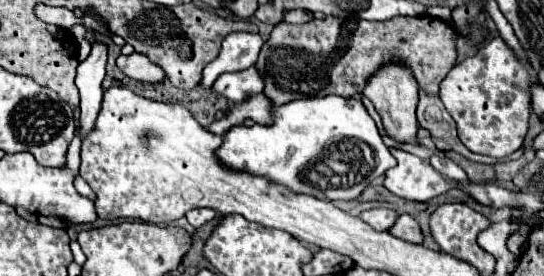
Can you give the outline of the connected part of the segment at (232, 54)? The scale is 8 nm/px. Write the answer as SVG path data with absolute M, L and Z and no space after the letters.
M232 33L232 35L228 35L222 43L220 55L204 67L200 85L204 89L210 89L218 75L244 71L246 67L252 67L258 59L262 43L264 43L262 37L254 35L254 33Z

